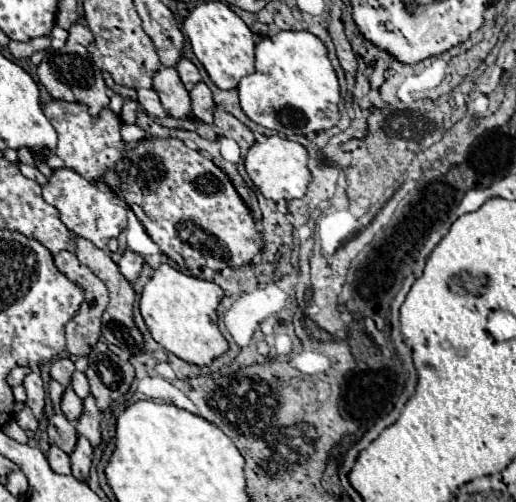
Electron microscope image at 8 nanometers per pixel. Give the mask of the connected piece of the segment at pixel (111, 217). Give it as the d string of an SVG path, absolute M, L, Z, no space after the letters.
M55 169L47 177L47 183L43 185L43 199L59 211L61 221L73 233L89 239L99 249L107 249L109 239L117 237L127 227L127 207L115 201L109 191L101 191L97 185L89 183L71 169Z

